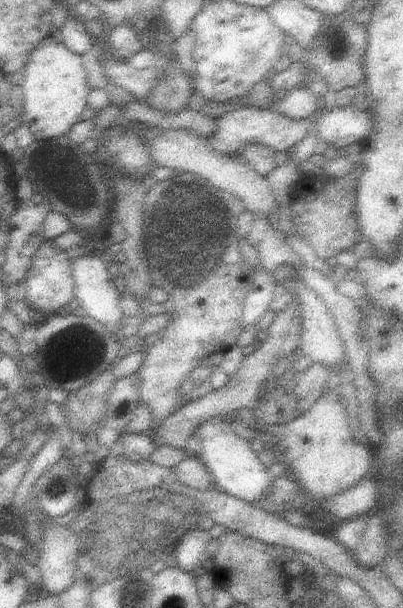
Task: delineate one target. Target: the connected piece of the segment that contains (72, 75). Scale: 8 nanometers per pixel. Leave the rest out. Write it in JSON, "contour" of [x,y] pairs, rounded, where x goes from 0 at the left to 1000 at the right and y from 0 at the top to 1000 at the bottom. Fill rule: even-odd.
{"contour":[[[122,58],[89,71],[89,77],[72,87],[57,110],[60,120],[52,137],[57,160],[57,188],[52,202],[65,206],[89,230],[134,229],[166,220],[174,209],[216,188],[216,160],[223,153],[213,137],[213,120],[199,92],[174,81],[164,81],[144,59]]]}

